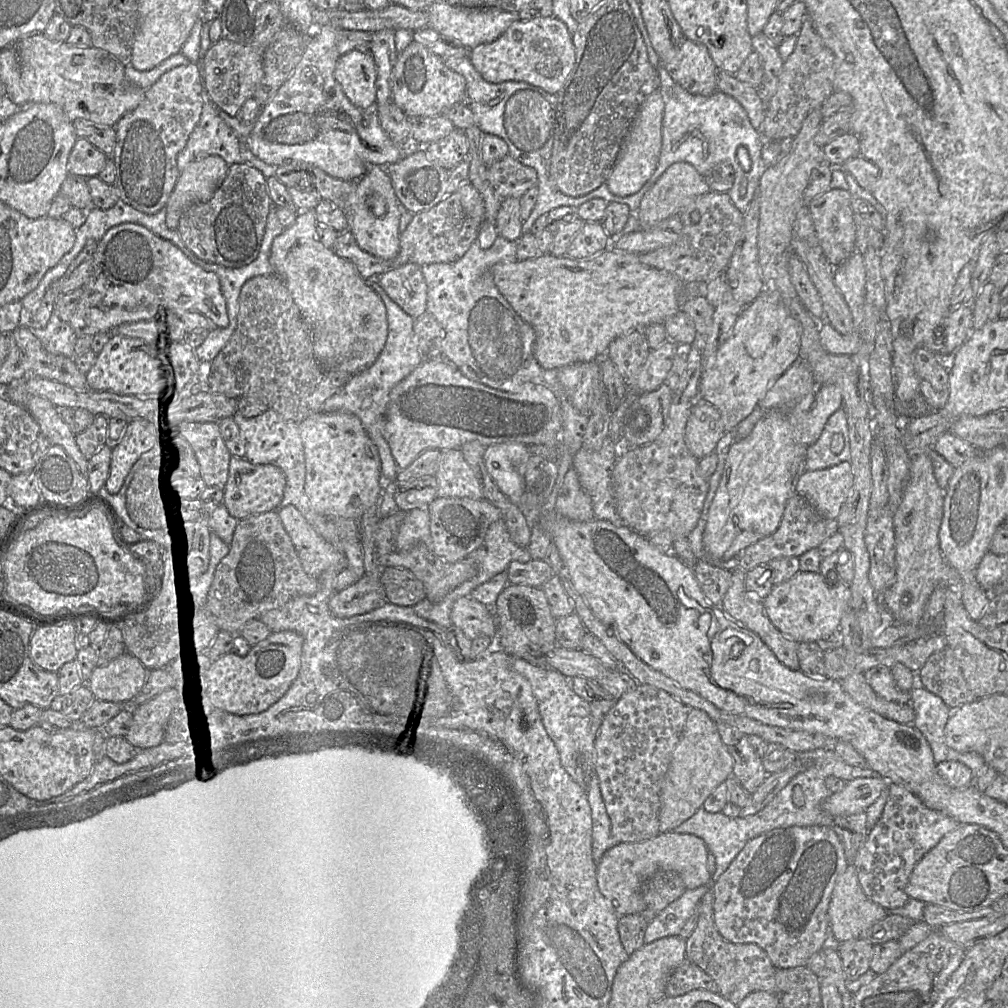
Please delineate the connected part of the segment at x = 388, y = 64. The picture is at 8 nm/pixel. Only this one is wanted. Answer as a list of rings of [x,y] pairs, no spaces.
[[[391,29],[375,32],[368,46],[368,50],[374,58],[377,69],[376,105],[393,102],[390,77],[398,56],[394,37],[395,31]]]

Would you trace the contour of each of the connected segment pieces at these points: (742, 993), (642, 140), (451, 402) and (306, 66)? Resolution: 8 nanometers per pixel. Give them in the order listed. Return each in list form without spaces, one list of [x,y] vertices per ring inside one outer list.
[[[709,890],[698,904],[698,921],[686,939],[686,958],[704,970],[717,984],[719,994],[737,1005],[750,993],[779,993],[775,981],[776,968],[766,952],[754,943],[734,944],[725,940],[713,920],[713,892]]]
[[[660,89],[651,93],[640,106],[623,140],[616,163],[606,181],[610,192],[626,197],[637,193],[654,173],[662,147],[662,121],[664,101]]]
[[[424,356],[421,364],[390,391],[386,417],[383,424],[383,437],[389,445],[397,468],[400,470],[406,468],[427,449],[437,449],[440,451],[458,449],[465,443],[471,441],[478,441],[484,447],[500,443],[522,443],[527,446],[553,446],[556,443],[556,439],[559,437],[561,430],[562,417],[560,399],[548,386],[542,384],[525,385],[524,389],[520,392],[505,392],[466,378],[454,365],[449,363],[442,356]]]
[[[323,26],[321,28],[315,28],[313,30],[314,35],[308,34],[309,42],[301,61],[297,65],[293,74],[278,90],[274,98],[265,106],[261,106],[262,109],[260,114],[249,137],[245,140],[245,145],[256,157],[270,165],[281,167],[290,164],[310,164],[322,169],[332,177],[346,181],[357,181],[366,173],[366,164],[374,164],[386,168],[388,165],[398,162],[407,154],[403,152],[403,150],[399,148],[382,129],[376,113],[374,111],[363,111],[353,105],[343,92],[341,85],[336,81],[334,77],[334,70],[340,57],[336,47],[336,36],[338,30],[344,29],[335,29],[331,26]]]

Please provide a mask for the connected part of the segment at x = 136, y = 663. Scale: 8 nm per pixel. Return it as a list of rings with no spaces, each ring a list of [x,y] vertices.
[[[126,652],[107,665],[95,668],[88,686],[97,700],[124,703],[141,691],[148,673],[138,658]]]

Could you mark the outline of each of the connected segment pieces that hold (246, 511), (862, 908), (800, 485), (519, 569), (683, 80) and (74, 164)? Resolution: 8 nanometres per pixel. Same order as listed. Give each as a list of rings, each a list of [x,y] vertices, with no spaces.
[[[231,457],[229,477],[224,489],[224,506],[232,516],[244,520],[251,515],[277,511],[286,486],[284,472],[271,464],[253,464],[246,458]]]
[[[849,863],[835,881],[828,908],[830,932],[836,940],[841,943],[860,938],[866,929],[888,914],[864,894],[856,868]]]
[[[843,461],[829,468],[804,470],[795,482],[795,491],[824,518],[837,518],[853,484],[851,463]]]
[[[530,559],[527,562],[511,562],[506,573],[511,584],[542,587],[554,571],[545,560]]]
[[[683,39],[670,62],[663,65],[673,80],[691,94],[709,96],[717,89],[718,69],[705,45]]]
[[[77,138],[67,162],[68,175],[85,178],[98,176],[103,170],[109,156],[97,149],[87,139]]]

